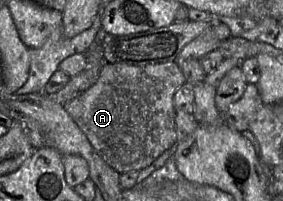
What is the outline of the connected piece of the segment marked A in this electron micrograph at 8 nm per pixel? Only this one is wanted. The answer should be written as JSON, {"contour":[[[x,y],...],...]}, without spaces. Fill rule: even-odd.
{"contour":[[[177,61],[145,65],[107,64],[98,80],[85,92],[63,105],[103,160],[120,174],[140,171],[179,141],[175,128],[174,95],[186,83]]]}

